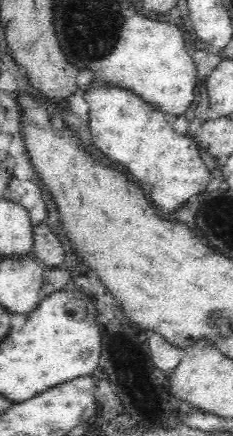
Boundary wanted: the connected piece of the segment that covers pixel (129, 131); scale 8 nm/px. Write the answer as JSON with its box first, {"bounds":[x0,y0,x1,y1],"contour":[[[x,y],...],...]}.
{"bounds":[84,81,210,211],"contour":[[[92,81],[91,88],[85,91],[84,99],[89,105],[89,127],[92,131],[92,139],[96,147],[114,163],[128,169],[132,179],[142,181],[150,187],[150,197],[154,205],[162,211],[174,211],[180,204],[186,203],[188,197],[202,193],[206,185],[210,183],[210,170],[202,160],[199,146],[190,137],[178,135],[170,123],[166,121],[166,115],[156,111],[150,103],[146,103],[139,95],[130,93],[130,90],[120,86],[101,85],[100,81]]]}

